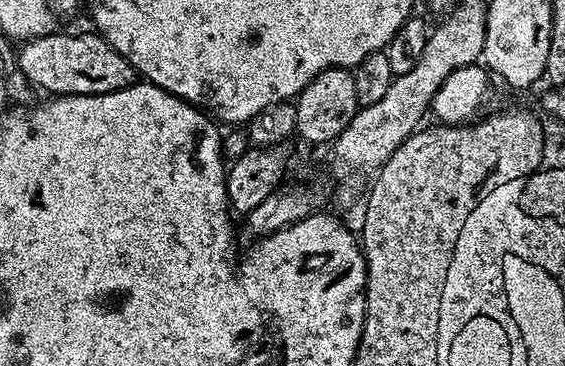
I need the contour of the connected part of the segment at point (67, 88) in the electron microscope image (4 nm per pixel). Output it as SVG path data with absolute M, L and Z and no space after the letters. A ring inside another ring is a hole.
M55 32L39 38L28 38L18 50L18 66L22 74L34 86L47 90L47 95L111 94L133 86L136 71L112 44L103 40L97 32L90 34L61 34Z

